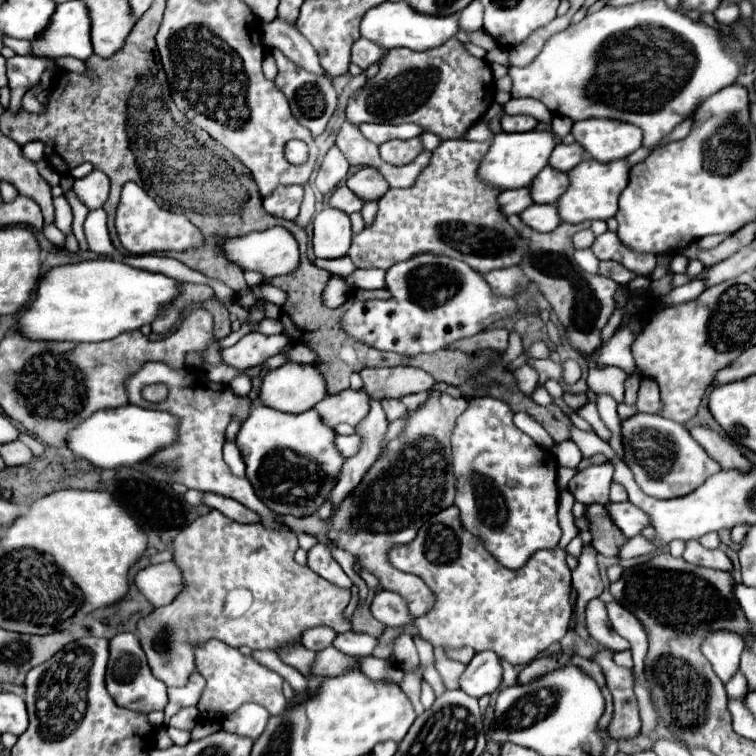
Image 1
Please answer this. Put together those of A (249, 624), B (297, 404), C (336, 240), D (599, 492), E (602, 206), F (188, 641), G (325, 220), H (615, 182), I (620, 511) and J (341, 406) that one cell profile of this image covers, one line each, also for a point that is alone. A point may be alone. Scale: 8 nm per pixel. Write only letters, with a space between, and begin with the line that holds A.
A F
B
C G
D
E H
I
J

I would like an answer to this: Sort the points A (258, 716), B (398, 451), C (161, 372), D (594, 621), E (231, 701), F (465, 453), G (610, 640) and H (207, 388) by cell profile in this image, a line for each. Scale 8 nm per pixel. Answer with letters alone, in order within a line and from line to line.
A
B
C H
D G
E
F

